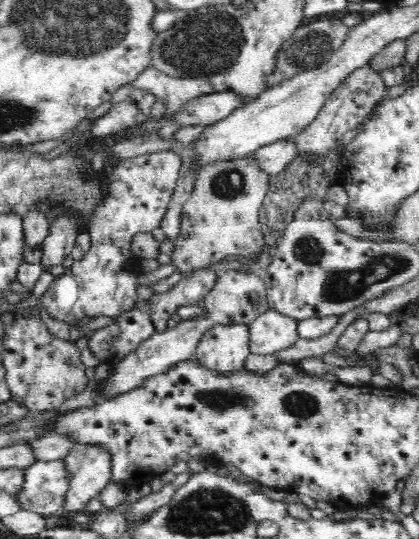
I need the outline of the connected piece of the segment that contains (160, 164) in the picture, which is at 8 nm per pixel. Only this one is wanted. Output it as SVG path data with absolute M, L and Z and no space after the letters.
M162 151L142 156L132 156L126 160L120 160L113 168L110 178L110 189L102 204L94 211L94 218L89 224L89 235L91 247L87 255L81 261L74 261L71 266L53 280L48 290L41 296L39 302L46 308L46 312L54 320L76 324L84 318L98 318L98 316L108 316L108 318L121 317L134 308L138 299L138 278L140 268L138 267L140 258L133 256L130 252L132 239L139 232L152 232L156 228L161 228L161 222L168 210L168 205L172 200L172 195L177 186L179 170L181 168L182 157L180 153L174 151Z

